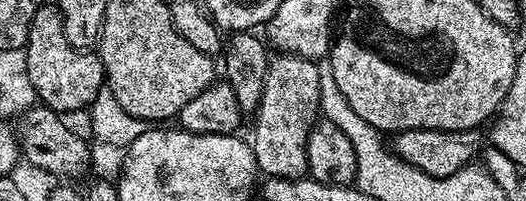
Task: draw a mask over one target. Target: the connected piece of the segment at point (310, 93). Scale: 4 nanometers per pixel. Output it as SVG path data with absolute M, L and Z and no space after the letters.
M279 53L268 62L265 93L261 93L259 109L253 115L255 139L250 140L251 150L264 176L273 179L302 179L307 175L307 142L311 126L321 115L320 97L316 60Z

